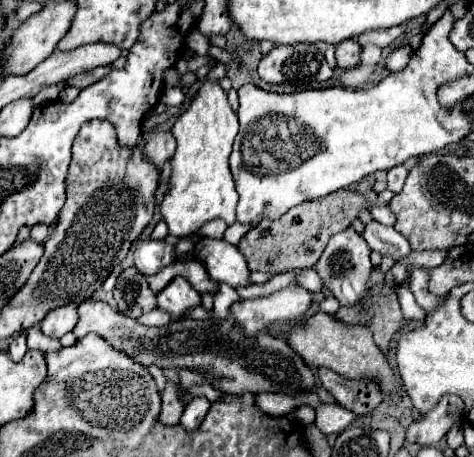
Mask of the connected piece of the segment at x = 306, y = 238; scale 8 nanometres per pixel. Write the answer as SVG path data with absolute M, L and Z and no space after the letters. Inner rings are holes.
M340 189L326 195L324 199L314 199L302 203L300 207L292 207L286 215L282 215L276 221L260 221L242 237L238 249L244 257L248 257L250 271L278 275L292 271L296 267L314 267L320 255L324 253L328 239L348 229L364 209L370 211L370 203L360 193L350 189Z

